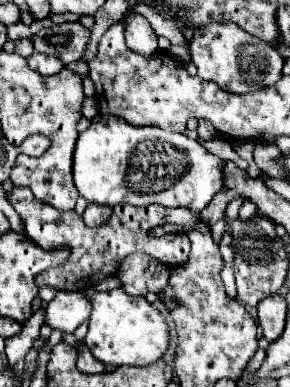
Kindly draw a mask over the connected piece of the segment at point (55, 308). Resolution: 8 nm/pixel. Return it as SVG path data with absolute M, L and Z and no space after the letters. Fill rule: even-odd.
M57 294L47 306L43 322L63 334L73 334L89 318L89 312L91 304L85 294Z

